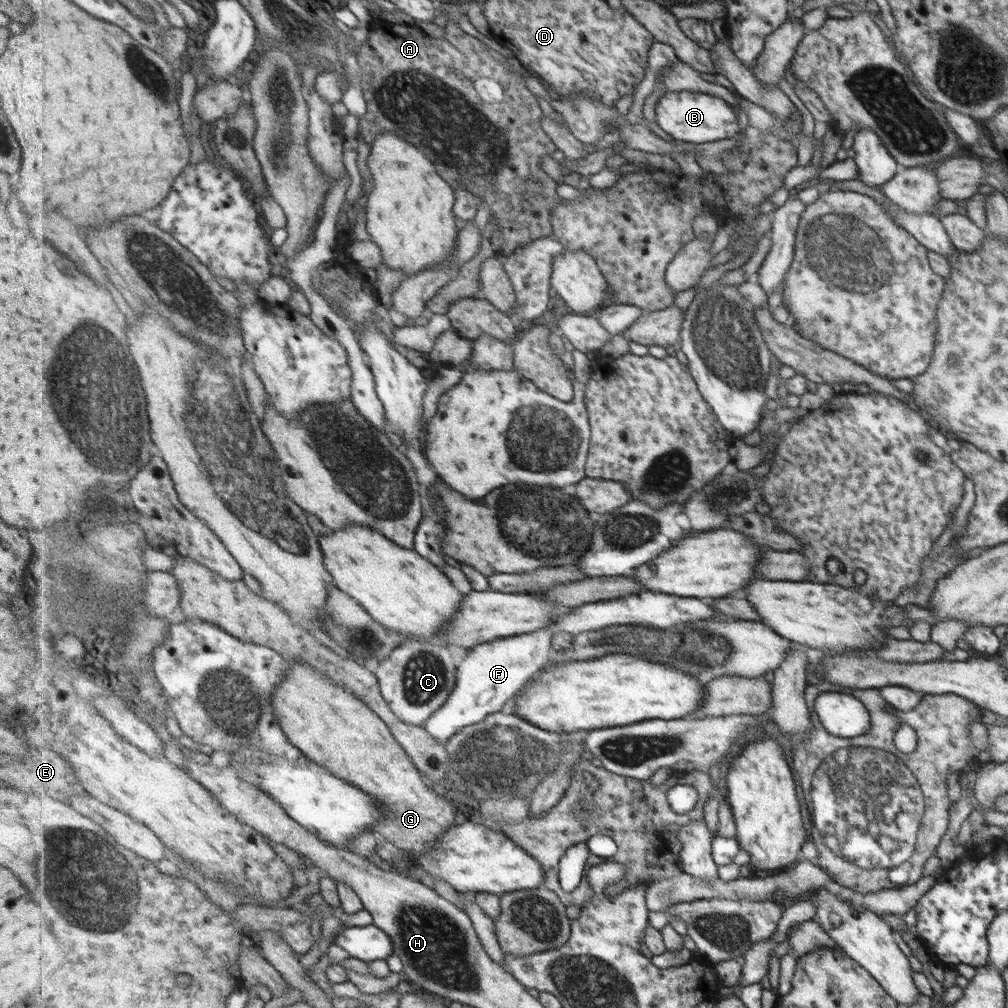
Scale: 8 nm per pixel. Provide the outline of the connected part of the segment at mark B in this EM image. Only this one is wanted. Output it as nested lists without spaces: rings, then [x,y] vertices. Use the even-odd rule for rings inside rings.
[[[667,92],[656,107],[656,123],[675,142],[701,144],[735,137],[737,121],[731,105],[699,92]]]

